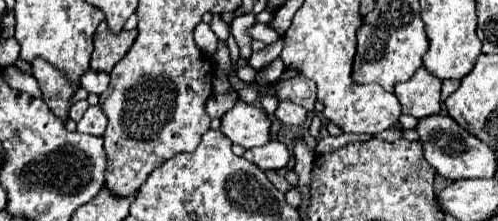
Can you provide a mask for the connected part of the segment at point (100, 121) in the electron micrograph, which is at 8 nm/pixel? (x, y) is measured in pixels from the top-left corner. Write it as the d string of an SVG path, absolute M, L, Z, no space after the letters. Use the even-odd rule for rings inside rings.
M89 106L87 112L83 114L81 122L77 124L77 132L85 132L85 134L91 134L91 136L103 136L107 128L107 116L103 114L101 106Z

